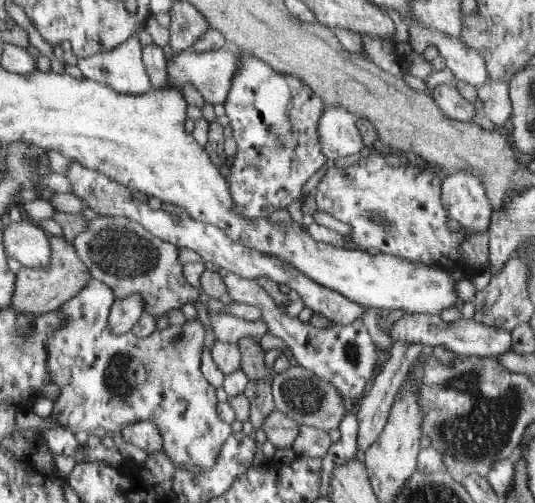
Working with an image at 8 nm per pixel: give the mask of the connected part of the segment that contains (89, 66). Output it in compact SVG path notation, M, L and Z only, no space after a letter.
M137 32L134 38L127 40L126 43L119 44L119 47L99 55L79 59L77 65L81 69L84 78L105 84L116 92L136 96L137 94L145 94L152 90L152 83L147 75L145 63L142 60L143 52Z

